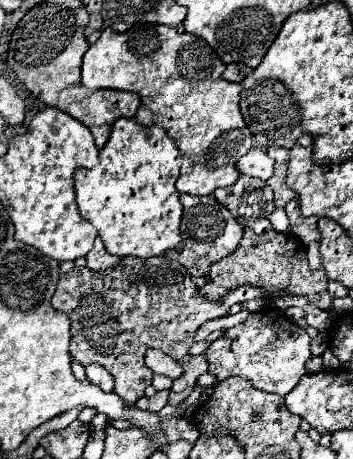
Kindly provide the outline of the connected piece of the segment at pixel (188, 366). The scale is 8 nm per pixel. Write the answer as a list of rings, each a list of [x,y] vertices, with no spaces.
[[[189,354],[189,356],[181,358],[179,364],[183,368],[183,374],[177,380],[173,380],[173,386],[171,386],[173,392],[183,392],[185,388],[195,386],[197,378],[209,370],[209,362],[205,360],[205,354],[201,354],[201,356]]]

